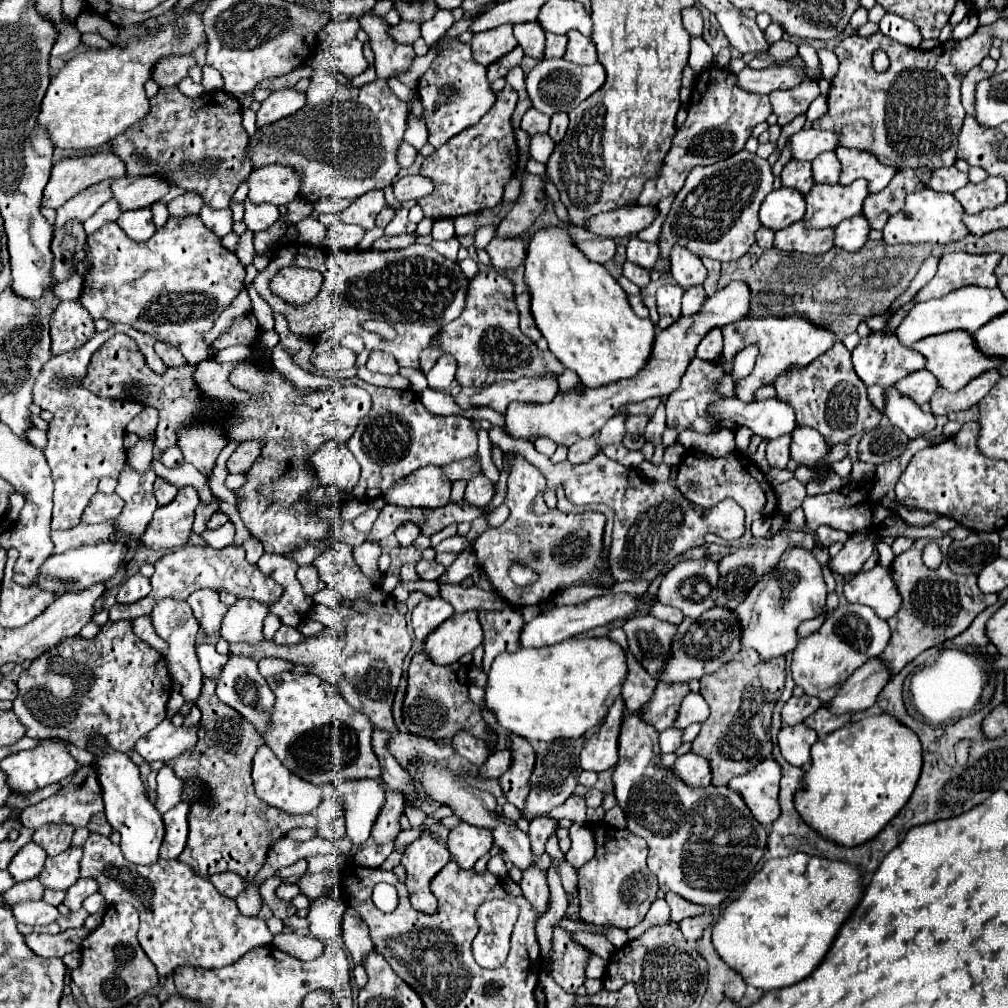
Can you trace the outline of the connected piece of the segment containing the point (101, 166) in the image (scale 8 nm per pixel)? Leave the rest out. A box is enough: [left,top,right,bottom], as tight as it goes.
[43,152,125,208]

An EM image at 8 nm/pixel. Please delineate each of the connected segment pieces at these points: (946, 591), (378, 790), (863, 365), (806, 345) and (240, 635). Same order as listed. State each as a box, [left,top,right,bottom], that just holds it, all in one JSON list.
[[881,538,997,674],[335,780,385,838],[853,332,925,386],[721,316,837,402],[219,598,269,644]]

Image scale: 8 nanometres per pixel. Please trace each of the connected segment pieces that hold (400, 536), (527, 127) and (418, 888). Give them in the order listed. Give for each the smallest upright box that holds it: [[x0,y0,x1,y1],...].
[[395,524,421,546],[521,108,549,136],[401,832,451,914]]

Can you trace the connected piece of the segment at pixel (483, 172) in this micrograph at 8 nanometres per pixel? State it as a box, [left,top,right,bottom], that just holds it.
[419,86,517,218]

